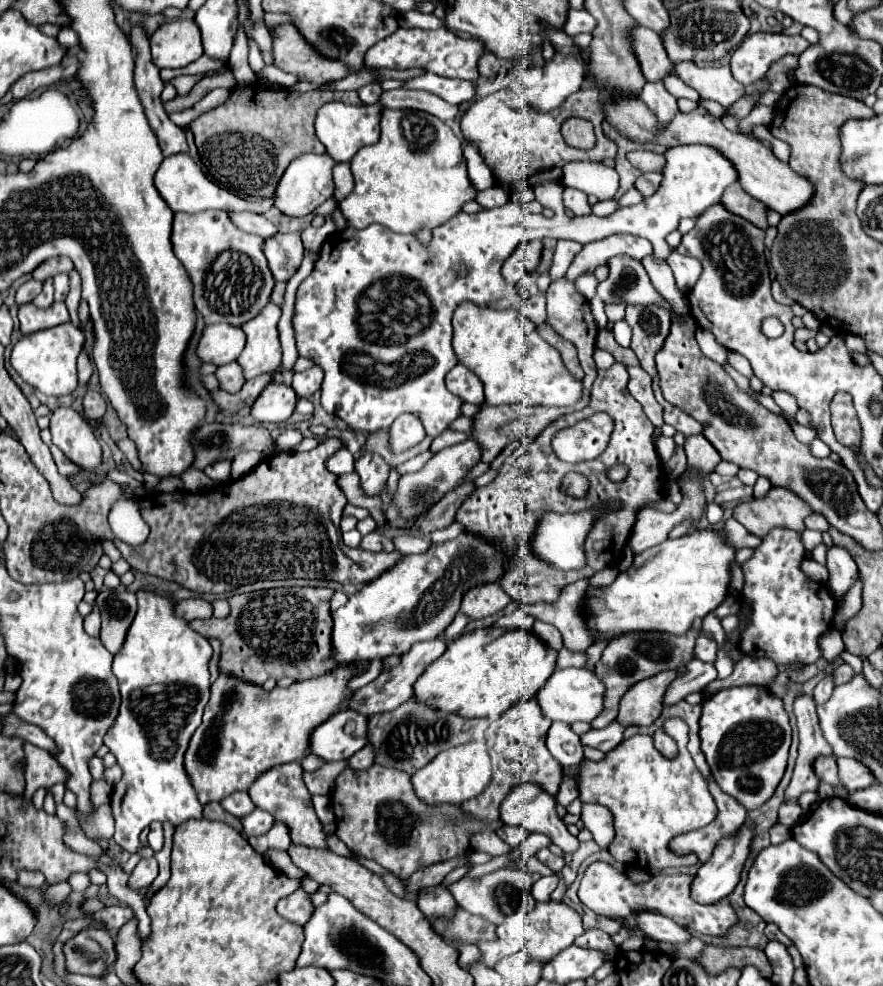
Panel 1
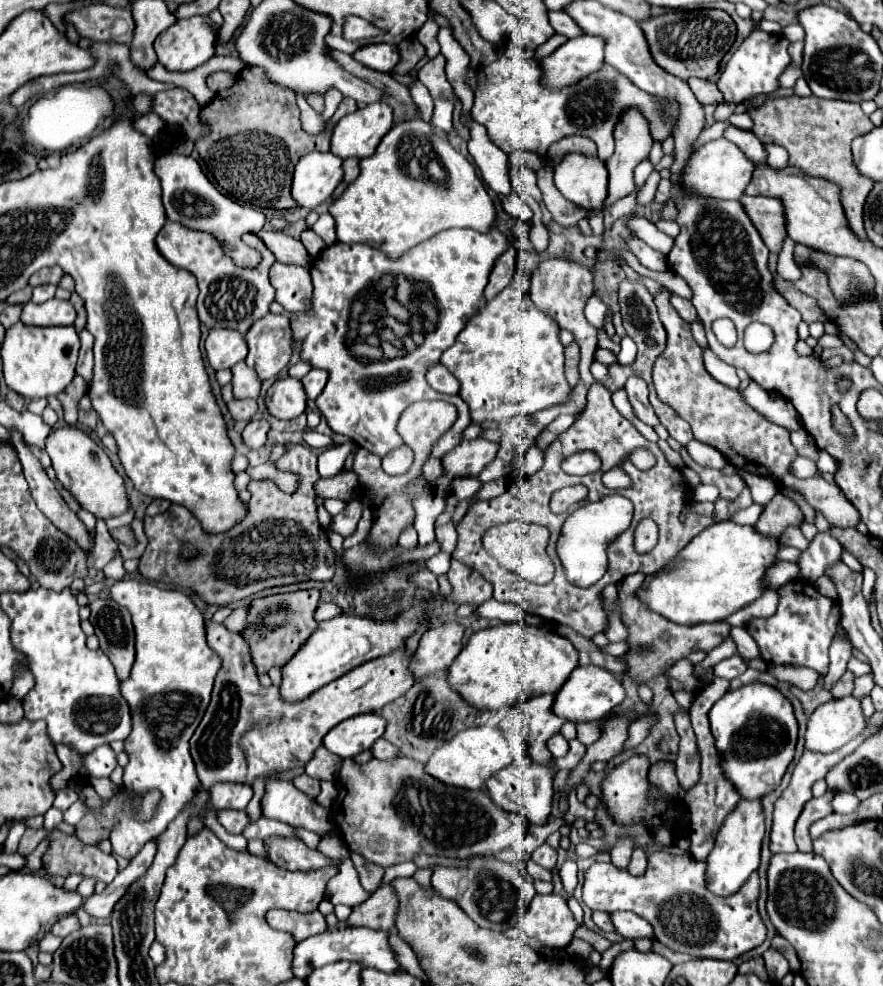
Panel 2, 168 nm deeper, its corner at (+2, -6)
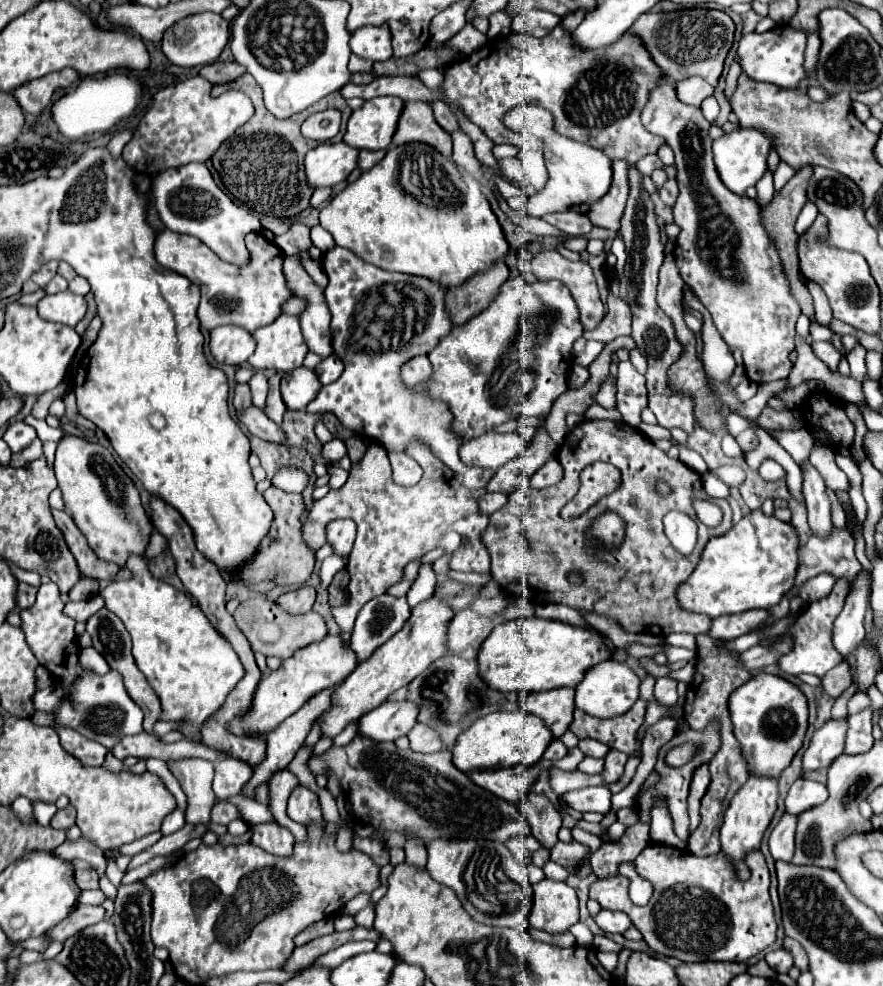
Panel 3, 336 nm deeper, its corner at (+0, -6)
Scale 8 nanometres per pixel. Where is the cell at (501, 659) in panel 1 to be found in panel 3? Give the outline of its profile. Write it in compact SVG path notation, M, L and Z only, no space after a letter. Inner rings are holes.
M518 618L496 626L478 652L480 678L498 692L544 692L554 688L574 688L584 672L608 660L608 650L600 636L556 620Z

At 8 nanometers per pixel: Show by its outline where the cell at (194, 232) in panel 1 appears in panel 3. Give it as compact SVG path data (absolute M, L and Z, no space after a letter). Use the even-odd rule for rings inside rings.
M168 228L158 232L156 236L156 260L168 270L188 276L192 282L202 286L198 318L206 330L214 330L224 324L236 324L252 334L260 326L266 326L274 318L278 318L282 302L290 298L290 290L286 288L286 280L282 276L282 250L260 234L248 234L246 246L252 254L252 260L246 268L238 268L220 260L206 244L202 244L202 240L194 236L178 234Z

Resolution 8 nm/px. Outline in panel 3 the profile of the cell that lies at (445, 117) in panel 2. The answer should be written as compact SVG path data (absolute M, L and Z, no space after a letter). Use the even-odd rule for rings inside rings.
M454 130L450 136L452 136L452 142L454 142L452 160L458 166L462 166L466 172L470 172L476 180L484 180L484 174L480 170L480 162L474 156L474 144L472 144L472 140L462 130Z

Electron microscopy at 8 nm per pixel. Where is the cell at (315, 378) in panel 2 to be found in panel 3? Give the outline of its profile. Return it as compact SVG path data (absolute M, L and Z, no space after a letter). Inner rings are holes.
M328 356L316 366L316 374L318 374L318 380L320 380L322 386L338 380L342 370L344 370L344 364L336 356Z

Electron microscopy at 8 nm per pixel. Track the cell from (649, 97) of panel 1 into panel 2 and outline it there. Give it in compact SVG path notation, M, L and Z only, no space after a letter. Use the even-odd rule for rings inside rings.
M646 158L640 166L636 166L636 168L634 168L634 186L636 186L636 188L634 188L634 194L638 194L638 192L640 192L640 188L644 186L646 178L650 176L650 172L652 172L652 170L654 170L654 166L650 164L650 160L648 160L648 158Z

